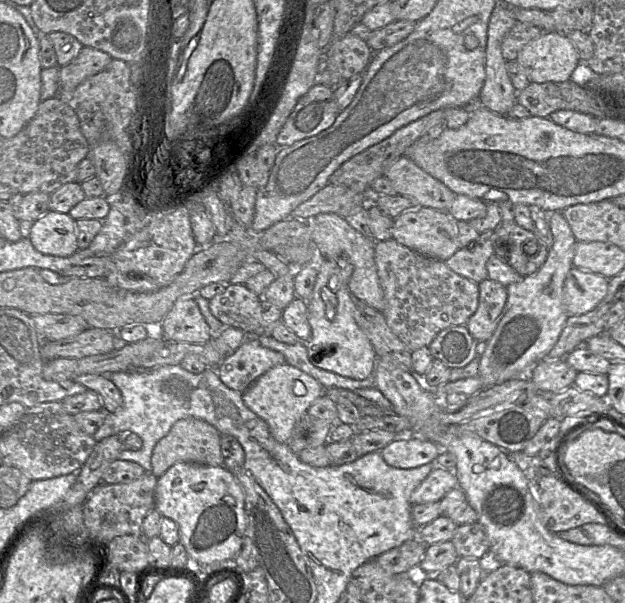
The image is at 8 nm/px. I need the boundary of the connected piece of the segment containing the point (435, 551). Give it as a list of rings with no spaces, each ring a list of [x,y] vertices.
[[[445,541],[432,545],[427,545],[425,554],[419,563],[415,566],[414,573],[417,580],[435,577],[444,568],[455,565],[459,556],[451,541]]]

